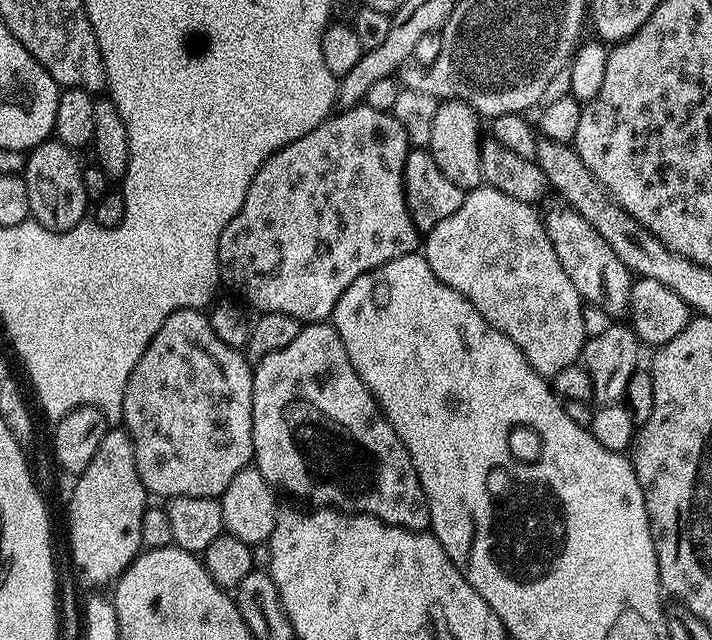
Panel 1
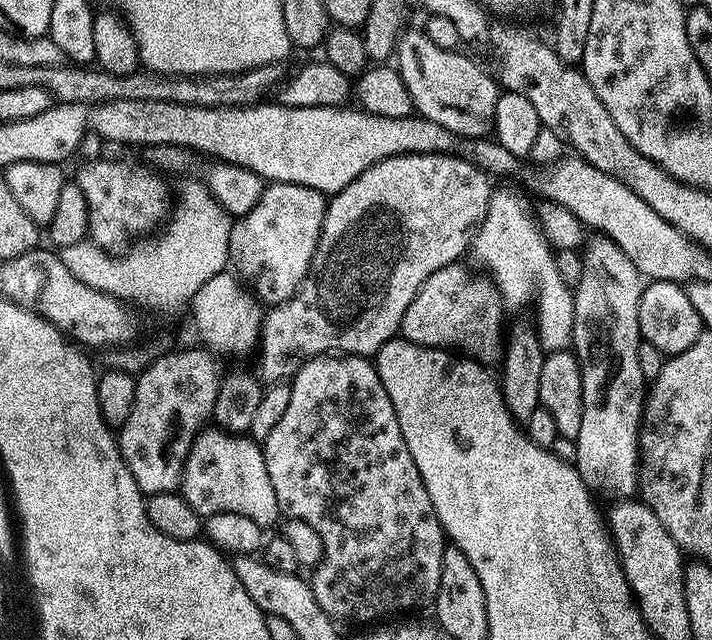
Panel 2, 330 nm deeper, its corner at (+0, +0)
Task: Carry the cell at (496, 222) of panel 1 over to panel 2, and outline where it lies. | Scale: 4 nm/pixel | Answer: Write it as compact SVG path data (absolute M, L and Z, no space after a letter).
M464 262L434 270L414 294L414 302L406 306L399 335L422 346L459 350L485 366L492 366L495 360L497 363L506 347L506 305L495 287L484 280L479 280Z

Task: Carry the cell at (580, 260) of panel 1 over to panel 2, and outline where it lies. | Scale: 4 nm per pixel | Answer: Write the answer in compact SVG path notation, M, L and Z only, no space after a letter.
M405 30L400 34L400 41L396 43L396 50L394 53L394 64L400 73L402 82L406 82L406 90L410 90L410 98L412 99L413 109L419 115L430 118L430 122L438 122L438 126L446 126L446 130L454 130L454 134L459 136L474 136L477 138L484 138L492 132L492 123L494 122L494 106L498 106L498 98L501 94L501 87L493 73L488 72L480 64L475 64L468 56L463 56L463 51L457 50L451 52L450 50L442 50L442 46L434 46L434 42L430 42L430 38L423 30L416 30L416 32L411 32L411 30Z

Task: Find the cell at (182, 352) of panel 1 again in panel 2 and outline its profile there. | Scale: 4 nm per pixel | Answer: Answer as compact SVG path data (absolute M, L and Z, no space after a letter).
M208 426L197 435L196 441L190 446L188 456L184 459L184 469L180 475L178 489L181 496L194 506L201 518L207 518L225 512L226 514L246 514L246 518L258 522L265 530L272 530L281 519L282 513L278 506L278 498L274 498L274 486L270 486L270 474L266 474L266 458L264 449L251 435L233 435L217 426Z

